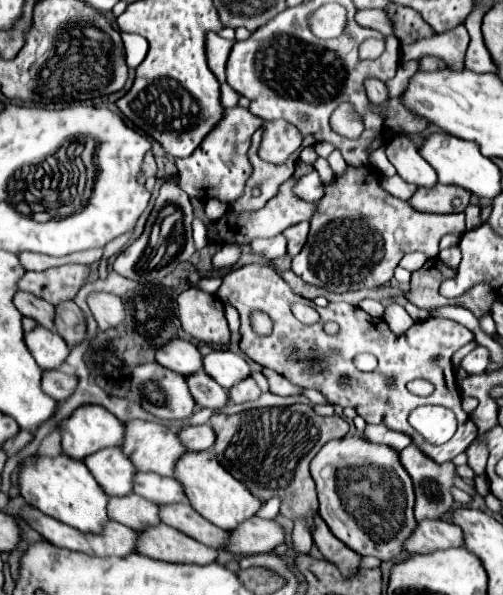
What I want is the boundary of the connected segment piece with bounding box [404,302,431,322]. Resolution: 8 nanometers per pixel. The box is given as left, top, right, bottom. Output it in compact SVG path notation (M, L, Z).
M407 302L404 308L415 322L424 321L431 316L431 310L418 308L410 302Z

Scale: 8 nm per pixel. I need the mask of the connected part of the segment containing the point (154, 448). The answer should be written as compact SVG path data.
M130 421L126 423L122 453L142 471L174 477L174 465L178 463L178 457L186 453L186 447L176 433L160 423Z

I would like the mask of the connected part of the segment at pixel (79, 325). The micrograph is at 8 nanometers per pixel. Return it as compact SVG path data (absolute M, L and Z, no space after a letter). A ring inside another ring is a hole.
M64 301L56 307L56 331L70 347L86 339L86 317L74 301Z

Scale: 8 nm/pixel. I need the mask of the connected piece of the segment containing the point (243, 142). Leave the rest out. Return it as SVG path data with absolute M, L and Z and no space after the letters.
M232 107L224 111L222 121L218 127L212 129L212 133L202 141L202 145L186 159L176 159L178 173L174 177L176 185L188 193L192 199L208 201L218 199L226 205L234 203L240 195L244 195L244 185L252 175L252 163L248 159L248 149L252 143L254 131L260 127L260 119L254 117L248 109Z

